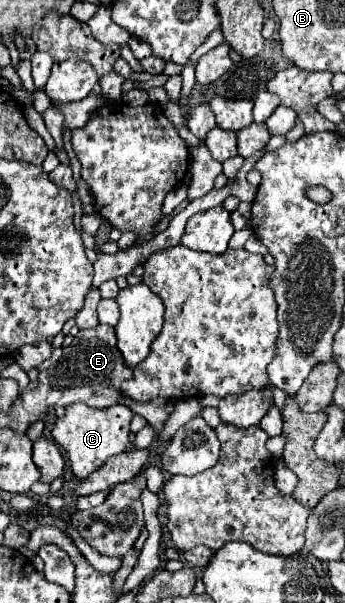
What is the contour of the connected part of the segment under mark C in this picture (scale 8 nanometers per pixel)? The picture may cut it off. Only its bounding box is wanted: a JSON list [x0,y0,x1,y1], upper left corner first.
[51,404,133,478]

